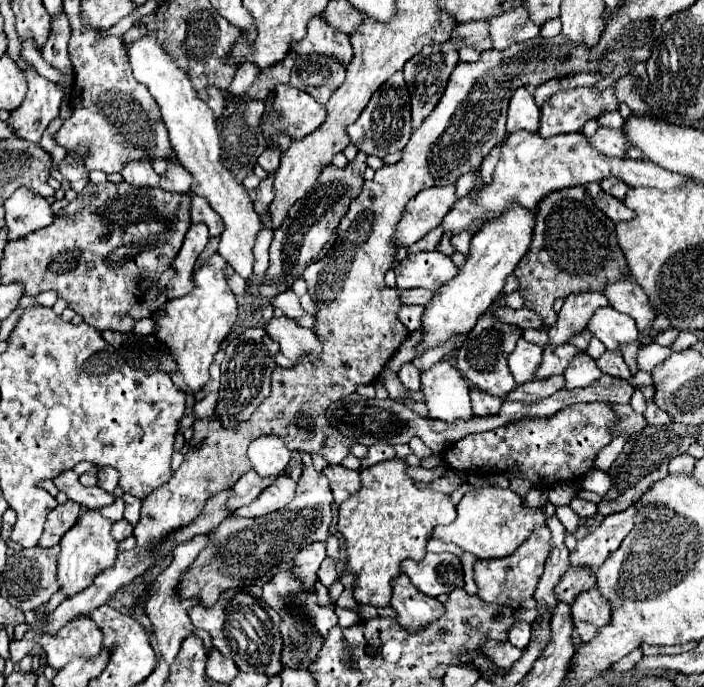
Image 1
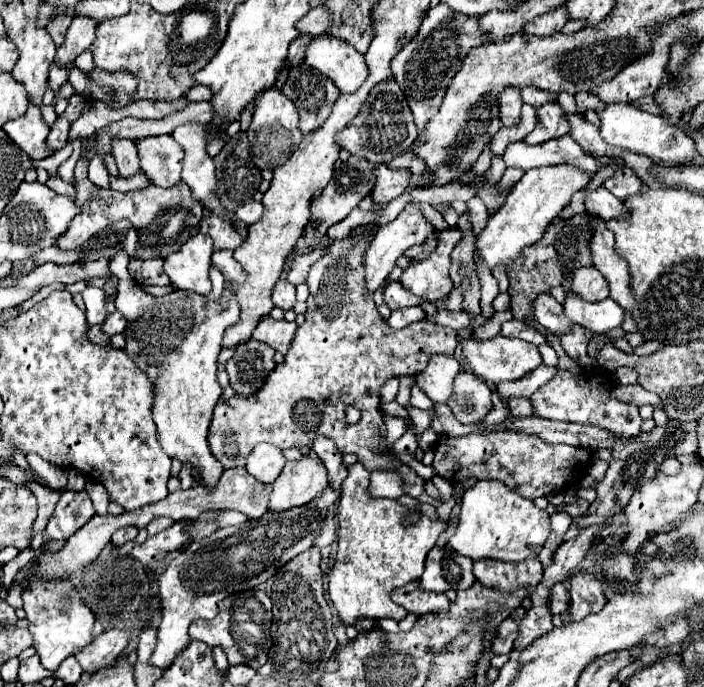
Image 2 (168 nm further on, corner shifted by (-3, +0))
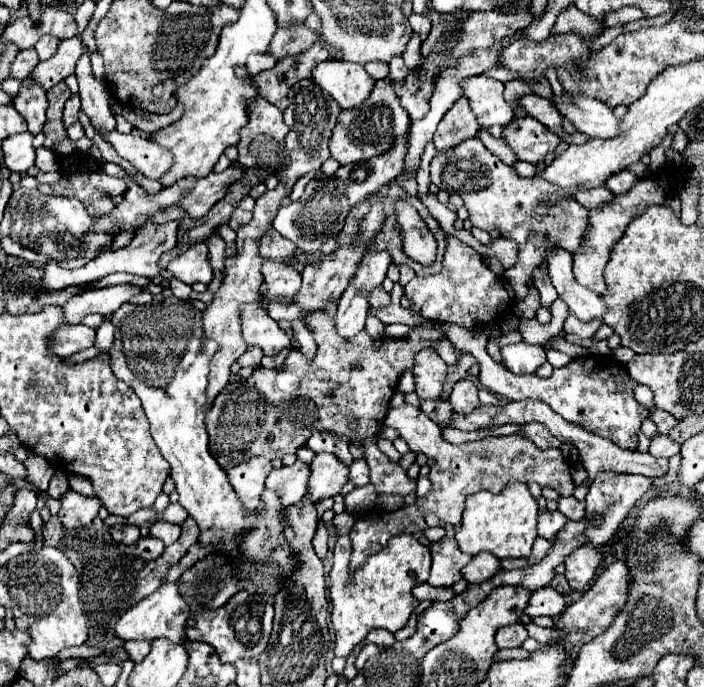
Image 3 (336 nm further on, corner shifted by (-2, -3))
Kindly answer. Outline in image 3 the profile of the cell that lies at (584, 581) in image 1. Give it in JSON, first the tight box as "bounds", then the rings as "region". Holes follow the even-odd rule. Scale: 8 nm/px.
{"bounds":[526,586,566,618],"region":[[[546,586],[530,596],[530,604],[526,608],[526,614],[530,618],[536,618],[536,616],[558,618],[564,612],[564,608],[566,608],[564,596],[560,592],[556,592],[554,588]]]}

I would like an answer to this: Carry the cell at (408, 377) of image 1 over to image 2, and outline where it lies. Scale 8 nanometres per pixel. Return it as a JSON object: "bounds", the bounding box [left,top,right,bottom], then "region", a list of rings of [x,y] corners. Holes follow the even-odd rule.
{"bounds":[411,385,433,411],"region":[[[417,385],[411,389],[411,403],[413,403],[417,409],[423,409],[423,411],[433,409],[433,401],[427,399],[427,395],[425,395]]]}

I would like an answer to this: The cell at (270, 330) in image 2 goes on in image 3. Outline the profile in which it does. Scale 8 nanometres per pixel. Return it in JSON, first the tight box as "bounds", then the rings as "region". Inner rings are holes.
{"bounds":[242,304,292,356],"region":[[[248,304],[242,308],[242,336],[250,346],[262,348],[266,356],[288,350],[292,342],[292,336],[262,310],[262,304]]]}

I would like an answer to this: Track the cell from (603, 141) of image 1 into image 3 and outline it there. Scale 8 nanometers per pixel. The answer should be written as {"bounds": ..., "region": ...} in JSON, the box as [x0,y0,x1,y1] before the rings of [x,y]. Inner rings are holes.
{"bounds":[520,94,564,134],"region":[[[528,94],[528,96],[520,98],[520,106],[526,110],[526,114],[540,120],[554,134],[564,134],[562,116],[560,116],[560,112],[556,110],[556,106],[550,100],[546,100],[546,98],[538,96],[538,94]]]}

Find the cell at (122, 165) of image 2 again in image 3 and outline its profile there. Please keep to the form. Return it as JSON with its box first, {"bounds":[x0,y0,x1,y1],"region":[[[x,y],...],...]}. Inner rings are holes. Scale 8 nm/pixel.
{"bounds":[76,50,116,136],"region":[[[88,50],[82,54],[82,60],[78,60],[78,64],[76,64],[76,78],[80,84],[82,112],[90,118],[92,126],[98,132],[102,132],[102,136],[108,136],[110,132],[116,130],[116,120],[114,120],[112,110],[108,106],[110,90],[104,86],[104,82],[98,82],[92,76]]]}

